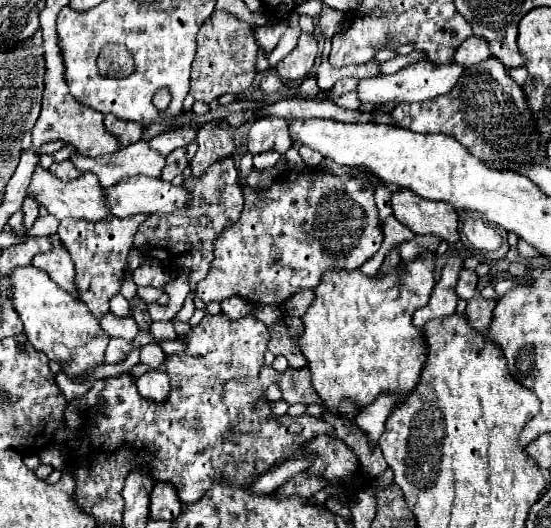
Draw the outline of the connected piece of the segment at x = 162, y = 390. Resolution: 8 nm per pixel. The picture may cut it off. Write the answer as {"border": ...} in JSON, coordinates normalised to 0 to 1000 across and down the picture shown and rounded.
{"border":[[[269,703],[258,714],[247,718],[247,733],[254,741],[254,748],[269,759],[279,763],[294,763],[305,744],[309,744],[309,729],[305,729],[305,710],[301,706],[287,706],[287,703]]]}

